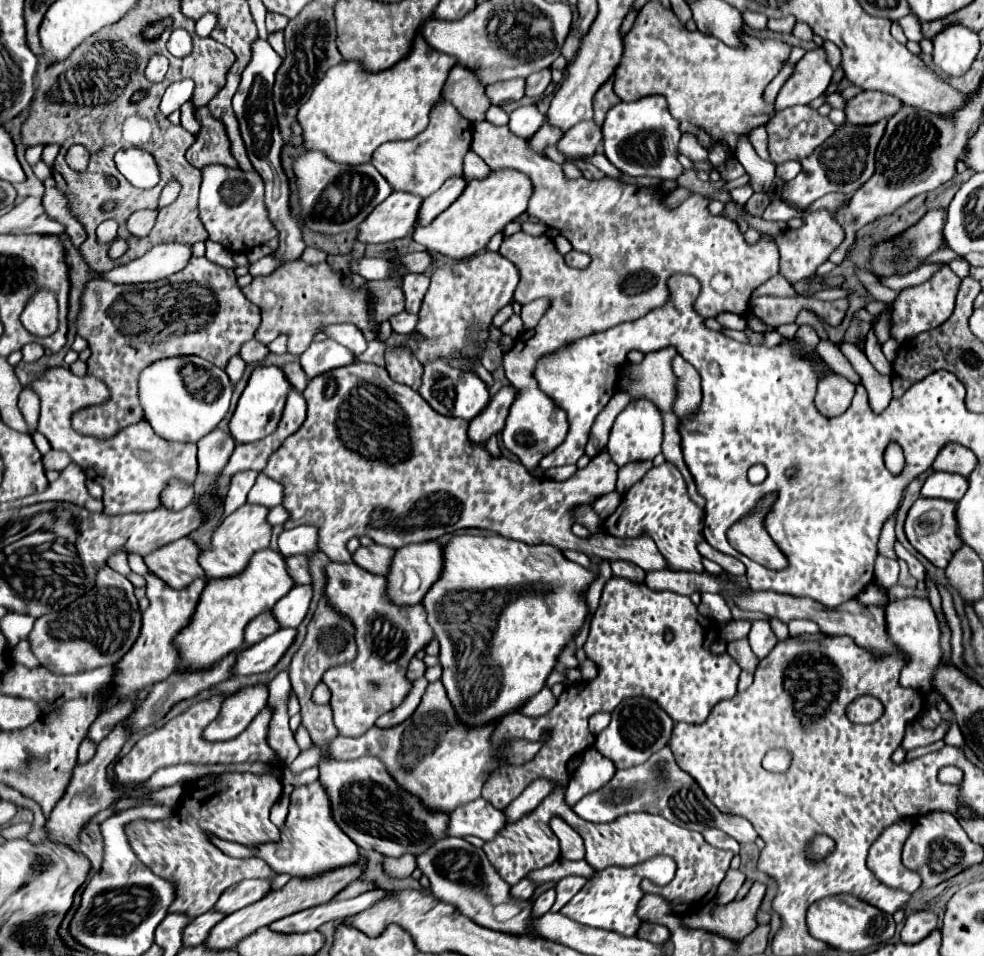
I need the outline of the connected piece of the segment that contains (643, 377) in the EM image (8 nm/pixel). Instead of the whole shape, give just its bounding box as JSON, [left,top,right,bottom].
[620,347,676,413]

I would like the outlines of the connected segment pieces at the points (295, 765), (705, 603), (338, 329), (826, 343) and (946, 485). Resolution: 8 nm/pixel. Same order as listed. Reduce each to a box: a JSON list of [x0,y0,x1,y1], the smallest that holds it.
[[289,747,320,773],[698,593,732,623],[322,323,366,355],[816,339,860,383],[922,473,968,503]]

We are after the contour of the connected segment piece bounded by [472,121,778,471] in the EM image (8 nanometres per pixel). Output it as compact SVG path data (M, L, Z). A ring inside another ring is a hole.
M480 121L472 129L472 149L486 161L486 165L492 171L500 169L518 169L526 173L532 181L532 197L528 205L528 213L538 217L540 221L556 227L568 241L574 241L574 249L584 251L592 257L590 265L586 269L570 269L564 263L564 257L556 251L554 241L545 235L532 237L528 233L514 233L506 237L500 245L500 253L508 257L518 269L520 269L520 283L516 287L516 301L520 305L530 303L534 299L548 297L550 305L546 313L542 315L540 323L534 327L534 331L524 331L516 341L514 347L504 353L504 371L508 381L518 387L518 397L514 401L514 407L510 409L510 415L506 419L506 425L502 429L502 441L508 451L512 451L522 465L528 471L534 471L538 461L550 453L554 447L558 447L564 441L564 435L568 431L568 421L562 409L558 409L540 389L534 379L534 367L536 361L550 353L556 351L560 345L570 343L578 337L604 331L608 327L614 327L624 321L634 321L648 311L660 307L662 303L668 303L670 299L670 289L668 289L668 279L674 273L686 273L692 275L700 281L700 295L696 297L696 313L702 317L716 317L718 313L730 311L744 315L748 297L754 287L762 285L766 279L778 273L778 247L772 235L760 235L756 245L750 245L740 227L735 221L730 221L725 217L712 215L708 210L710 199L699 193L694 193L691 197L681 203L676 209L668 209L660 197L668 195L678 187L674 180L664 180L657 185L658 195L654 195L652 187L638 187L634 183L622 183L618 179L574 179L566 181L562 167L546 157L536 155L534 151L528 149L526 141L512 135L506 125L494 127L488 121Z

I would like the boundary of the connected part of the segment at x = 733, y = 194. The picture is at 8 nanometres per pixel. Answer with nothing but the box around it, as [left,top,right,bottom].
[729,185,754,205]

